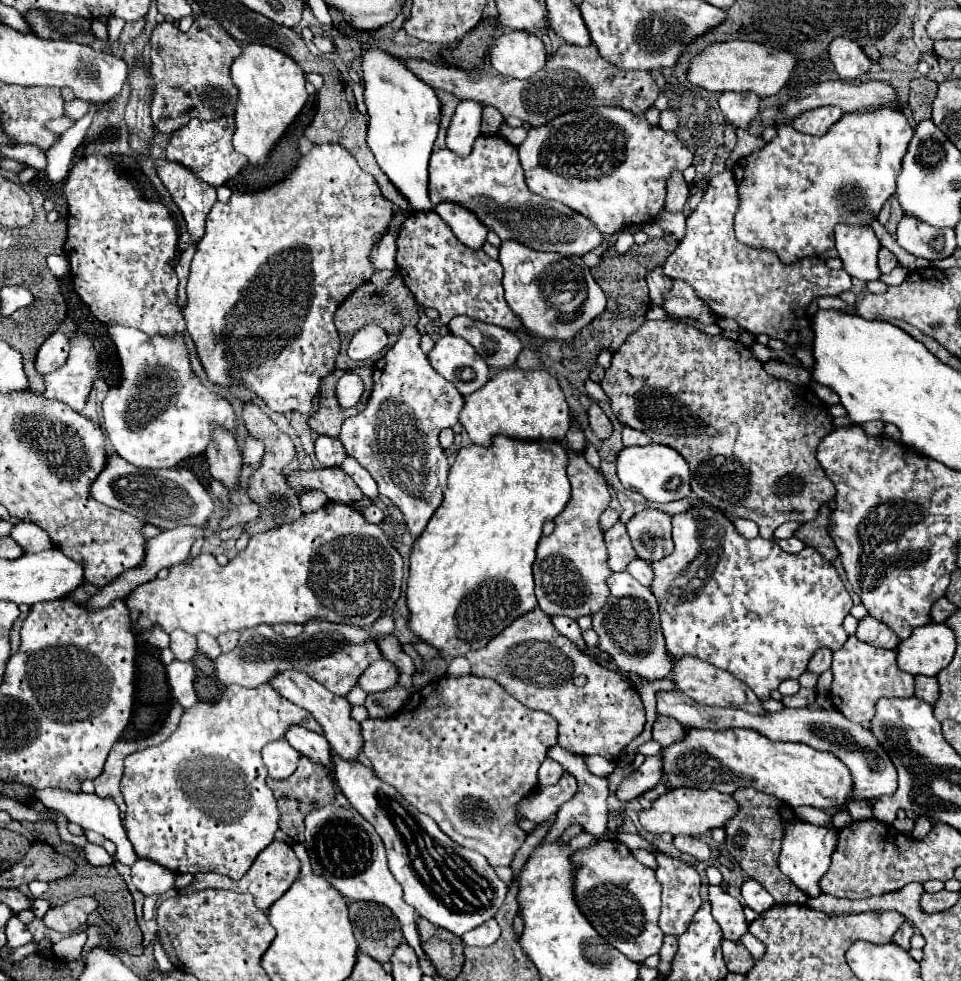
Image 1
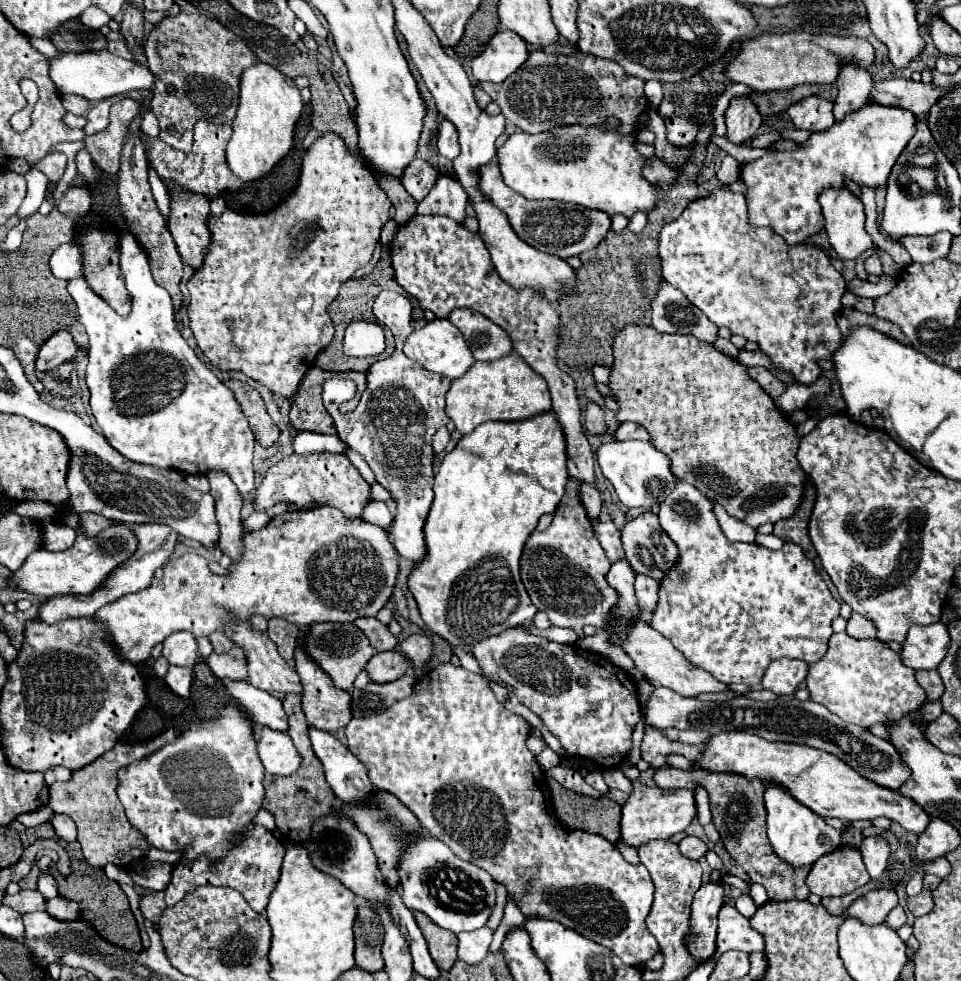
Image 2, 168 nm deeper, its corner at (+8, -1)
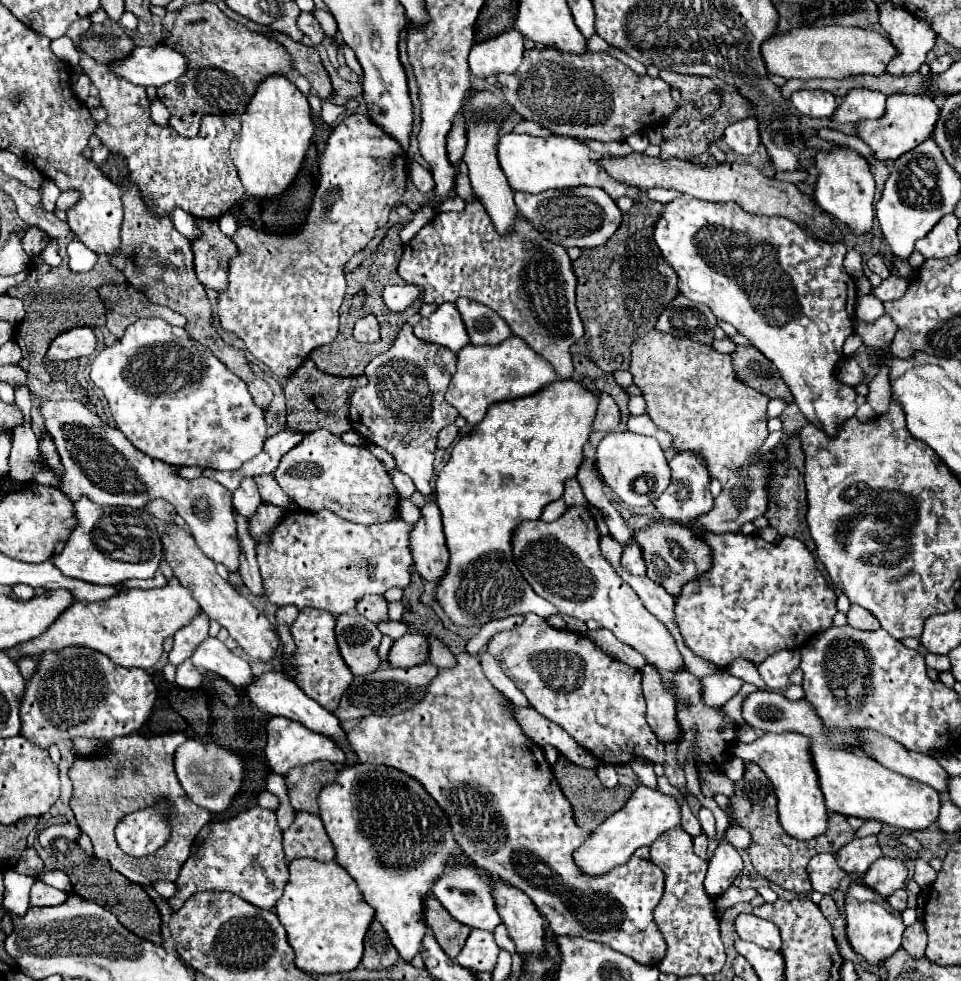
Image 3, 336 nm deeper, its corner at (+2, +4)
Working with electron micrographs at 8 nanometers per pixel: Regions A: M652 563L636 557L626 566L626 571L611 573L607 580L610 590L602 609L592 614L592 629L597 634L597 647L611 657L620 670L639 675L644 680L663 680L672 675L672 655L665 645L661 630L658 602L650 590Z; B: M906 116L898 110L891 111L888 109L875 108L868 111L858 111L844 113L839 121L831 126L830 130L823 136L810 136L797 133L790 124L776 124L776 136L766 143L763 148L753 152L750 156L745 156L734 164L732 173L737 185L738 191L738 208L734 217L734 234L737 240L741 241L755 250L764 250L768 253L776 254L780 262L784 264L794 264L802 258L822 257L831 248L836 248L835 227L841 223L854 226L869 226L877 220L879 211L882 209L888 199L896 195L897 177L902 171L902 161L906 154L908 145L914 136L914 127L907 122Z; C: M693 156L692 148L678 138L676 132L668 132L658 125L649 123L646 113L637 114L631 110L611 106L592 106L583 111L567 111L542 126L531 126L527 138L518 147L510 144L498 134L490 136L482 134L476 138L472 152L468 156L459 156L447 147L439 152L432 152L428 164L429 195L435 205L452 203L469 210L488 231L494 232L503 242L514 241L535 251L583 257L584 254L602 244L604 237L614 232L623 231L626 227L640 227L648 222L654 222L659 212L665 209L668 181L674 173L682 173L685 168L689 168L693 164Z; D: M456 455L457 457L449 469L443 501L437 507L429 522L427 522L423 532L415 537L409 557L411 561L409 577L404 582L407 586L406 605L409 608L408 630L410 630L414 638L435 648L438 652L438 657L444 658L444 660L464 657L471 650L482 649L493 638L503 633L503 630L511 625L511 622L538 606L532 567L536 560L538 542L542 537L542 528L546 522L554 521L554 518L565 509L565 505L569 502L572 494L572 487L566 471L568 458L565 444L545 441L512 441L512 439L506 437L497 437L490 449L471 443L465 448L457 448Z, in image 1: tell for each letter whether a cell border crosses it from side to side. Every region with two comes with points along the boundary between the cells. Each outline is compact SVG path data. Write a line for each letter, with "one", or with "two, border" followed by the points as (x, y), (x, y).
A: two, border (625, 571), (637, 580), (649, 587)
B: one
C: two, border (518, 147), (518, 158), (527, 187), (532, 192), (571, 207), (589, 220), (603, 237)
D: one

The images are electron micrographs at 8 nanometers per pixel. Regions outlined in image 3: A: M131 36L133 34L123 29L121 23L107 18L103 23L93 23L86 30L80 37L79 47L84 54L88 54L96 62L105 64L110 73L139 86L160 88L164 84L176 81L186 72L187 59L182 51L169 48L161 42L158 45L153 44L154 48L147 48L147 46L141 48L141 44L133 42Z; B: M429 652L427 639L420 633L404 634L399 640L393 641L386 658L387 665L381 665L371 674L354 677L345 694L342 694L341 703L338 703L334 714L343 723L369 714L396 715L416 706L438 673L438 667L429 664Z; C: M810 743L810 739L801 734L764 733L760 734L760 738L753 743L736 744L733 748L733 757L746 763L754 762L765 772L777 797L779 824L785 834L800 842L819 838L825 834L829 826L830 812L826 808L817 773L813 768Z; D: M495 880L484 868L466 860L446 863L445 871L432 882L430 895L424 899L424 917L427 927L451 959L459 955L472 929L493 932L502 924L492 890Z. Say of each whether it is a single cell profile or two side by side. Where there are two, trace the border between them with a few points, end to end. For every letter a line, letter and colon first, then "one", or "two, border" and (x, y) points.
A: two, border (137, 43), (128, 54), (105, 64)
B: two, border (427, 661), (425, 660), (410, 667), (386, 665)
C: one
D: two, border (430, 895), (449, 914), (472, 928)

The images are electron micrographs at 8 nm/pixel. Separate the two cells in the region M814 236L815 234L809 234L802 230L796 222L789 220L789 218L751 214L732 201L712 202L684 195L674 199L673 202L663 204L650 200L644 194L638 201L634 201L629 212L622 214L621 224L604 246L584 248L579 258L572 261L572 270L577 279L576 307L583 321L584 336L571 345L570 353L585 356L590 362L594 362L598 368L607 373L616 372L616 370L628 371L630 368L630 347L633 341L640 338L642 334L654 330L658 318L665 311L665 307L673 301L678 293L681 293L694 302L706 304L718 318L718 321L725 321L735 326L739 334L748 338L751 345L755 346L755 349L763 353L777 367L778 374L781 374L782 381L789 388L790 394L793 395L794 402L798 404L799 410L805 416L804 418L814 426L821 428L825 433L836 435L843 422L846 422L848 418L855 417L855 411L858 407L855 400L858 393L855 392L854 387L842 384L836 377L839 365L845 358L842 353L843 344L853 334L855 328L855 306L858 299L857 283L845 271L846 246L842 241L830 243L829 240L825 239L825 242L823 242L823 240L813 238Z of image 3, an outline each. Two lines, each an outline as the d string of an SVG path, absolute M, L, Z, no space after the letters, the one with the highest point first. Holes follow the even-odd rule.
M642 195L642 198L634 201L629 212L622 214L621 224L604 246L584 248L579 258L572 261L572 270L577 279L576 307L583 321L584 336L571 345L570 353L585 356L607 373L629 370L630 347L633 341L655 329L665 307L679 293L677 273L667 265L657 243L654 242L654 227L664 209L665 204Z
M686 195L674 199L673 202L666 203L665 209L662 210L662 214L660 214L654 227L654 242L657 243L662 258L667 262L667 265L677 273L679 293L694 302L706 304L718 318L718 321L725 321L735 326L739 334L748 338L751 345L755 346L755 349L763 353L777 367L778 374L781 374L782 381L789 388L790 394L793 395L794 402L798 404L799 410L805 416L804 418L814 426L821 428L825 433L836 435L843 422L846 422L848 418L855 417L855 411L858 407L855 400L858 393L855 392L854 387L842 384L836 377L839 365L845 358L842 353L843 344L853 334L855 328L855 306L858 299L857 283L845 271L846 246L842 241L830 243L829 240L825 239L825 242L823 242L823 240L813 238L814 236L815 234L809 234L802 230L796 222L789 220L789 218L751 214L732 201L712 202L686 197Z

